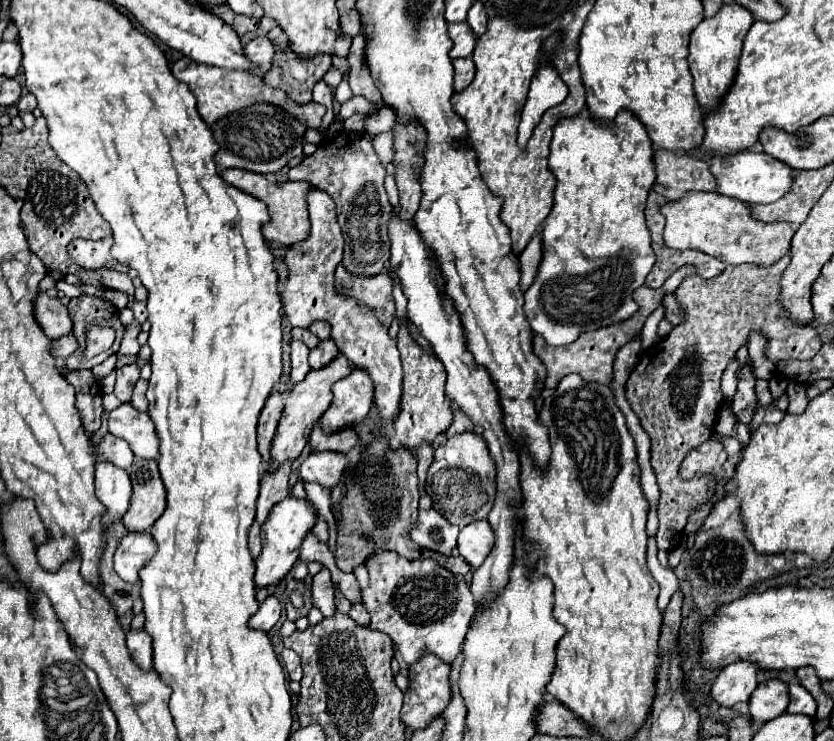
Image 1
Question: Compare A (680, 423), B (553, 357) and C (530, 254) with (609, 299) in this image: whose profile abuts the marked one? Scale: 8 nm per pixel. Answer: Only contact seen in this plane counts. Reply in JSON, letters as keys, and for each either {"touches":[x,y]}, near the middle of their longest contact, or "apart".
{"A":{"touches":[650,237]},"B":{"touches":[628,317]},"C":{"touches":[539,262]}}

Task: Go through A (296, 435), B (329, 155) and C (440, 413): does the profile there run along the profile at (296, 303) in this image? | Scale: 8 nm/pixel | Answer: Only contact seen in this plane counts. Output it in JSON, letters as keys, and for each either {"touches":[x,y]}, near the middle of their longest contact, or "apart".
{"A":{"touches":[344,356]},"B":{"touches":[336,218]},"C":{"touches":[402,380]}}

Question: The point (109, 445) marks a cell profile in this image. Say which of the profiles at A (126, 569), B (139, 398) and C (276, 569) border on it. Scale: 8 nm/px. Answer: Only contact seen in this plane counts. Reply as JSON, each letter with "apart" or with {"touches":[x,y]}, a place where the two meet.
{"A":"apart","B":"apart","C":"apart"}

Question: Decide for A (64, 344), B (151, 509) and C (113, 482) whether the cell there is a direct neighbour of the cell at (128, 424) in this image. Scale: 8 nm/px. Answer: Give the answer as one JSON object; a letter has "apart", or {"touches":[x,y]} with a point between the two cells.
{"A":"apart","B":{"touches":[145,458]},"C":"apart"}

